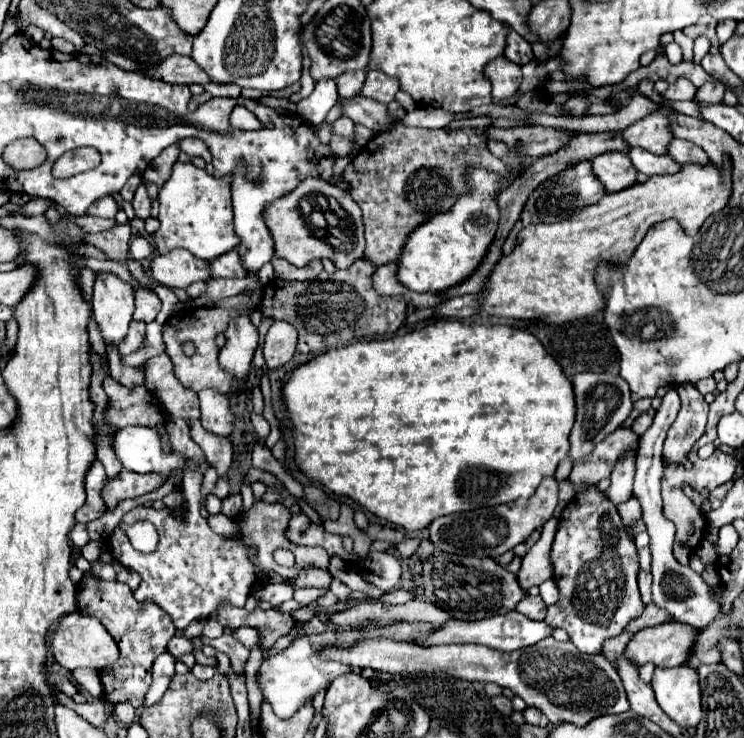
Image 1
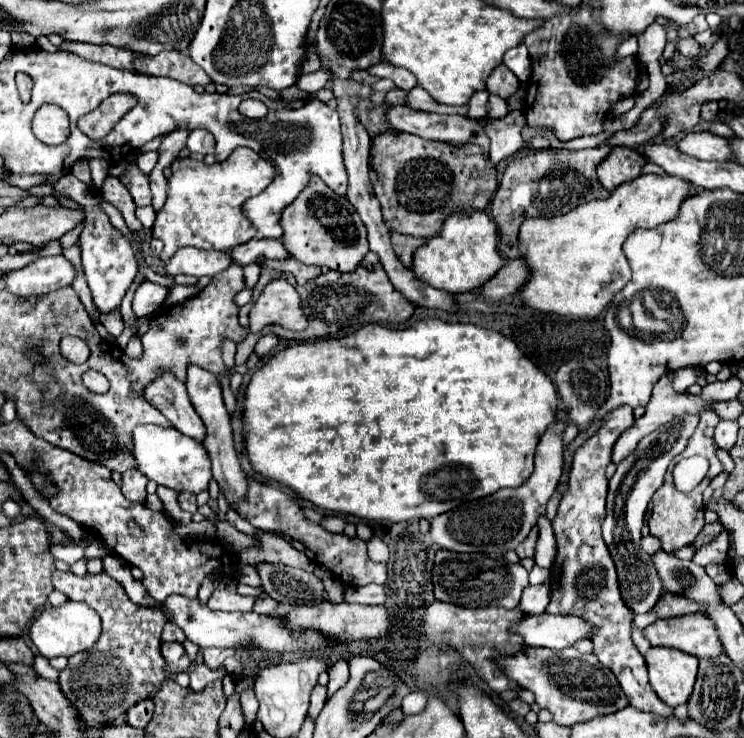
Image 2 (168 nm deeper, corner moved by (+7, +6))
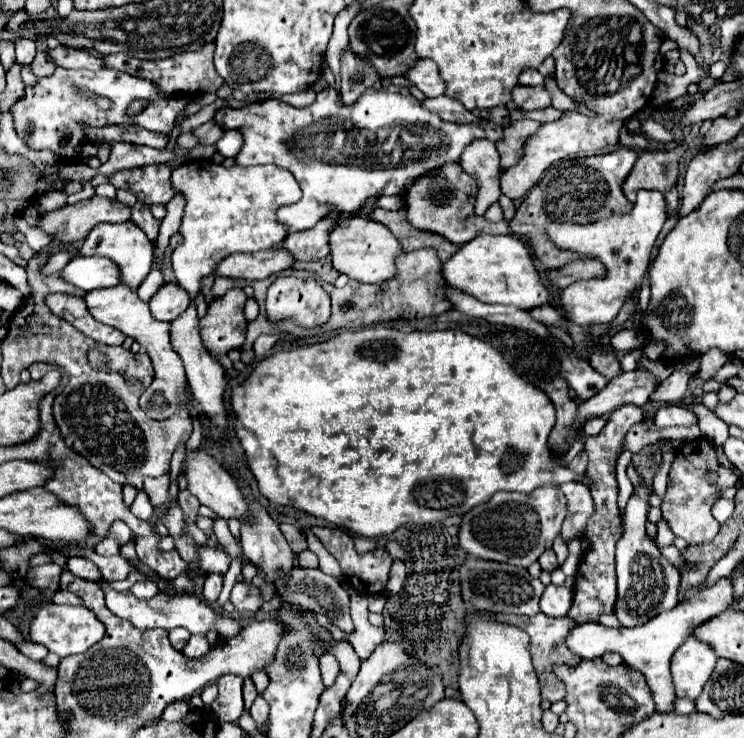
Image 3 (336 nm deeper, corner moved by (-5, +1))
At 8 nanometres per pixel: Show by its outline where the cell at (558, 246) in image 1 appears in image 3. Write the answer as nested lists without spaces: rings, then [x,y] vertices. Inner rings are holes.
[[[640,191],[634,209],[628,215],[616,215],[610,219],[600,219],[590,225],[576,223],[552,223],[548,225],[548,237],[560,247],[568,251],[576,251],[582,255],[592,255],[600,259],[608,275],[604,279],[576,281],[568,285],[560,293],[560,309],[568,313],[570,321],[586,327],[588,323],[610,323],[624,301],[640,291],[640,283],[650,261],[650,251],[656,243],[656,237],[666,221],[666,201],[660,191]]]

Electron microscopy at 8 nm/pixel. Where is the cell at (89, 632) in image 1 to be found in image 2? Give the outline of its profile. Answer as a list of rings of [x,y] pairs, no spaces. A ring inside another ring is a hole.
[[[64,602],[62,606],[54,608],[54,606],[46,606],[42,610],[42,614],[34,620],[34,624],[30,626],[30,638],[34,642],[34,646],[38,648],[38,652],[46,658],[54,658],[54,656],[72,656],[76,652],[84,652],[88,648],[92,648],[92,644],[96,644],[96,640],[100,638],[100,616],[96,616],[96,612],[92,608],[88,608],[84,602]]]

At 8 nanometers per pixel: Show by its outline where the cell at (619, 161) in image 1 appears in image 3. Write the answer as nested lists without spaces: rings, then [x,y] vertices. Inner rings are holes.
[[[680,149],[674,151],[644,151],[628,179],[624,181],[624,195],[630,203],[636,201],[640,189],[654,189],[660,193],[676,187]]]

